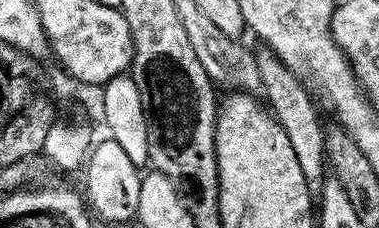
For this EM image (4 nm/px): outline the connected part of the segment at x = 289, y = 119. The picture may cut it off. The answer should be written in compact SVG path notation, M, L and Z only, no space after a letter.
M259 51L257 60L260 66L261 91L266 92L264 98L268 103L269 111L284 130L284 134L288 134L288 142L292 142L292 151L295 152L296 158L300 162L300 170L304 173L311 193L321 193L324 177L328 172L328 161L326 158L326 133L324 123L322 124L321 118L318 117L319 109L305 84L292 74L292 70L288 70L288 66L284 66L284 62L280 62L280 58L276 58L274 52Z

